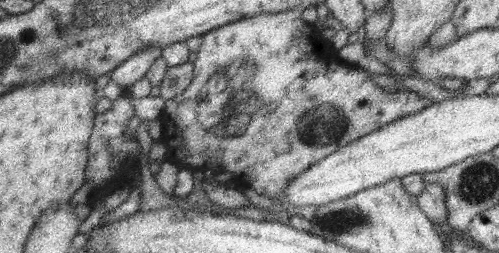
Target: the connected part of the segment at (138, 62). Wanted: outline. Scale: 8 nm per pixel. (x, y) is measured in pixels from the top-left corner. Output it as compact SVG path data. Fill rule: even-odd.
M148 45L138 49L132 56L122 61L110 73L110 80L118 85L121 92L129 91L134 81L146 74L154 59L160 56L161 47L159 45Z

